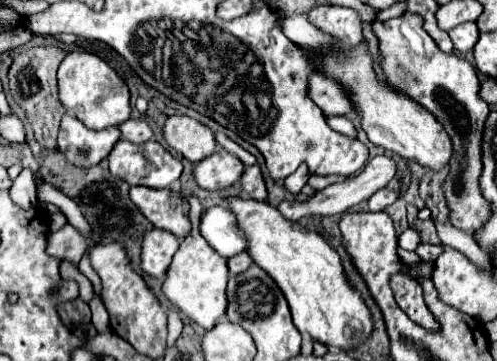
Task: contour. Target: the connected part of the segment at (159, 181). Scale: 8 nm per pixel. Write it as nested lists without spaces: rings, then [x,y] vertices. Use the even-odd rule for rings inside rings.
[[[119,139],[107,159],[109,159],[109,171],[113,175],[125,179],[129,185],[145,185],[145,187],[153,187],[153,189],[165,189],[165,187],[175,185],[175,181],[181,177],[181,171],[183,171],[181,161],[175,155],[171,155],[157,141],[133,145],[125,139]]]

